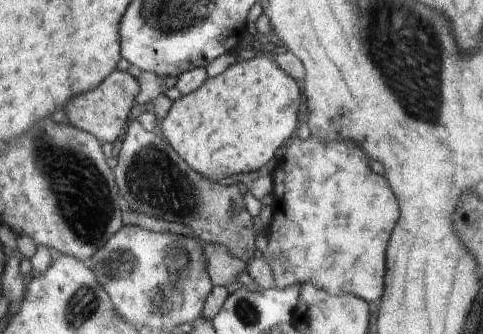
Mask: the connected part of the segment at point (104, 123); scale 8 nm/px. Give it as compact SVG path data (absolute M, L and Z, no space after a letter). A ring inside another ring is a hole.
M115 69L113 73L109 73L105 77L105 81L97 85L97 89L91 89L91 91L81 93L75 99L67 101L67 105L65 105L67 107L67 111L65 111L67 119L71 125L89 132L101 143L106 141L113 143L119 135L126 132L127 119L131 113L131 108L136 103L135 97L139 95L139 90L140 85L137 79L127 71Z

